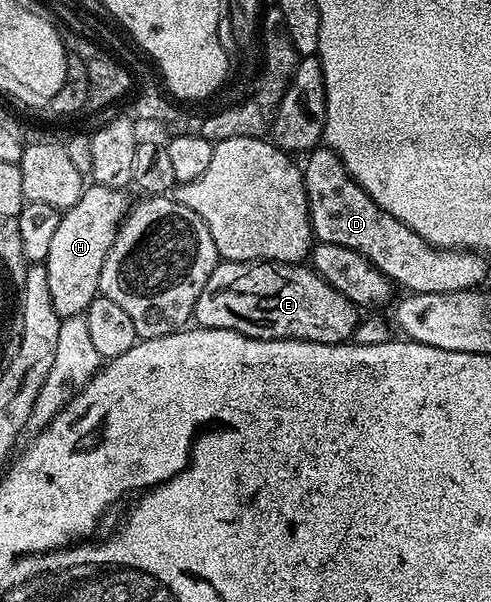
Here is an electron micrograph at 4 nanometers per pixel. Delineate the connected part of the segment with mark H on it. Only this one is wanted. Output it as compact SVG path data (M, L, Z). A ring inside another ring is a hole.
M90 183L83 188L75 205L62 213L60 227L56 227L44 262L52 307L56 307L58 317L85 314L92 299L99 296L100 271L104 267L104 259L118 234L118 226L125 221L132 208L132 201L126 195L126 189L100 187Z

